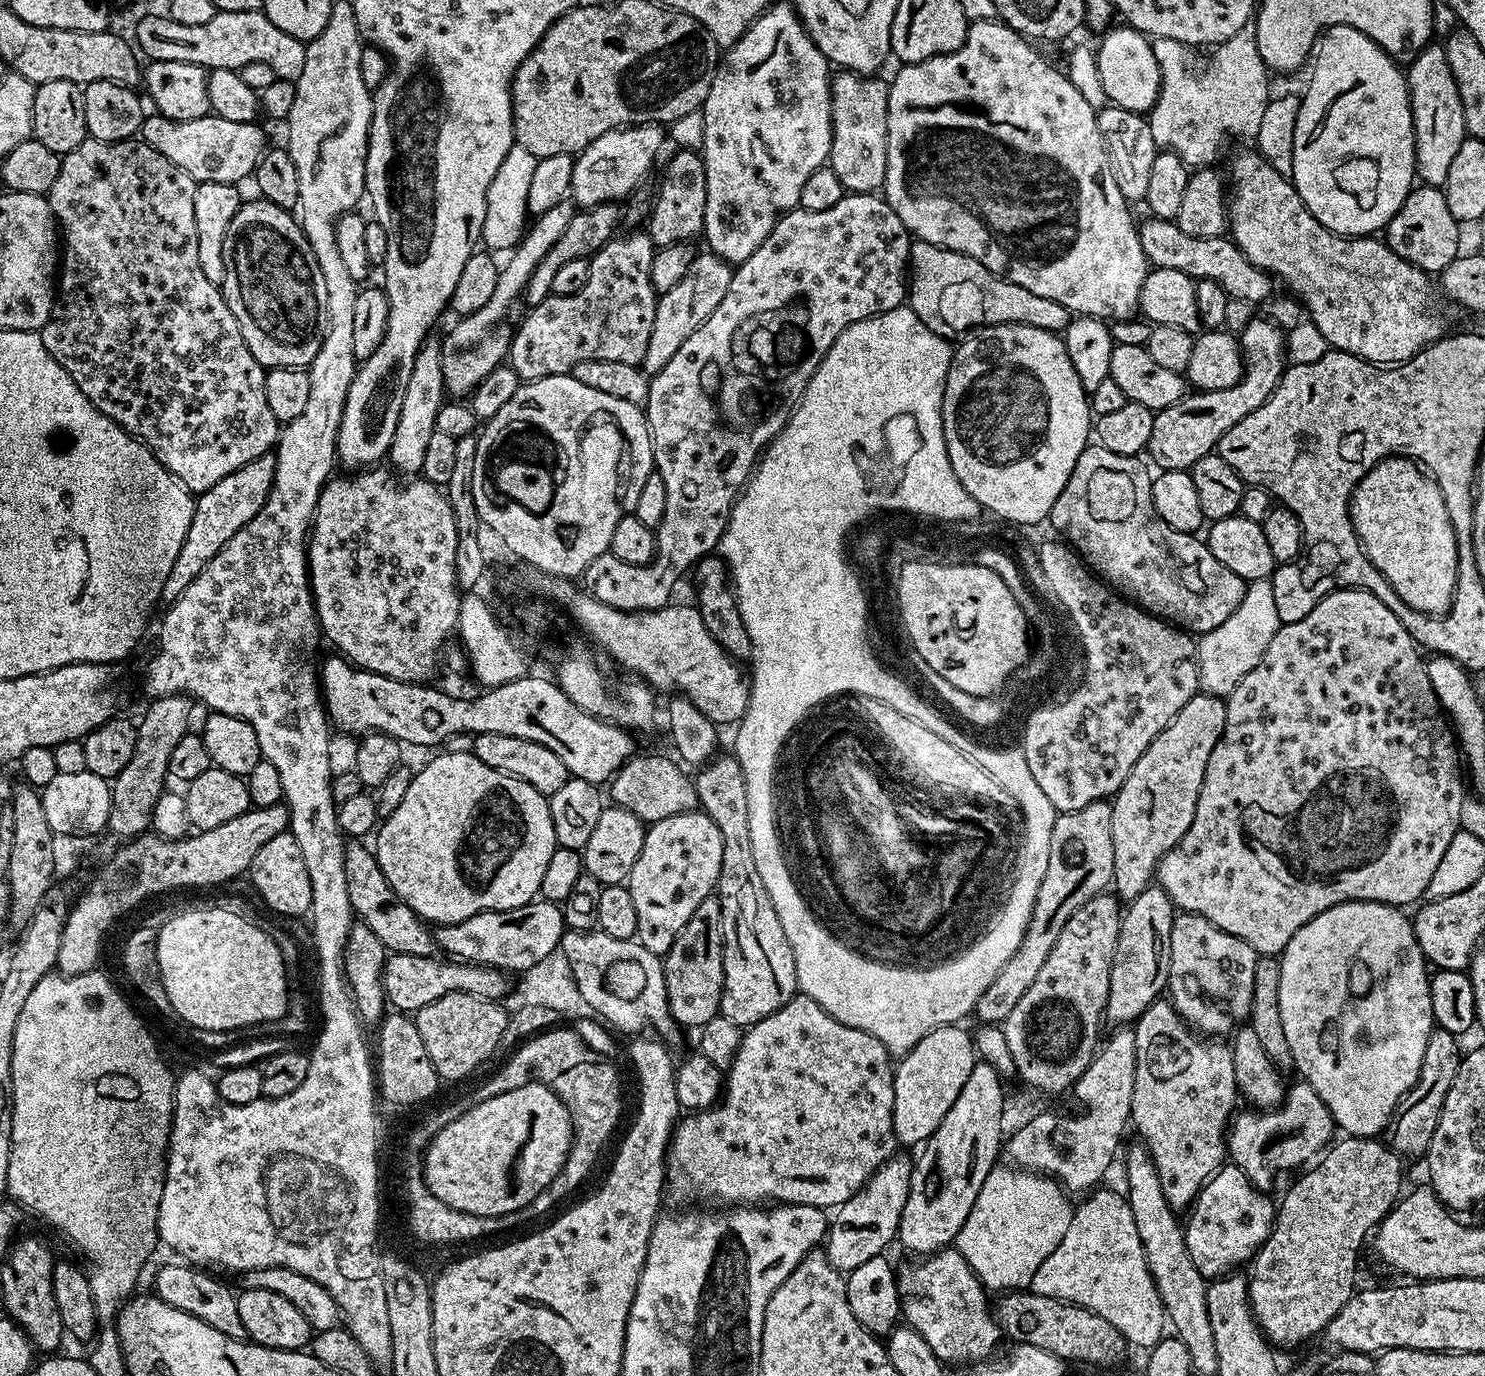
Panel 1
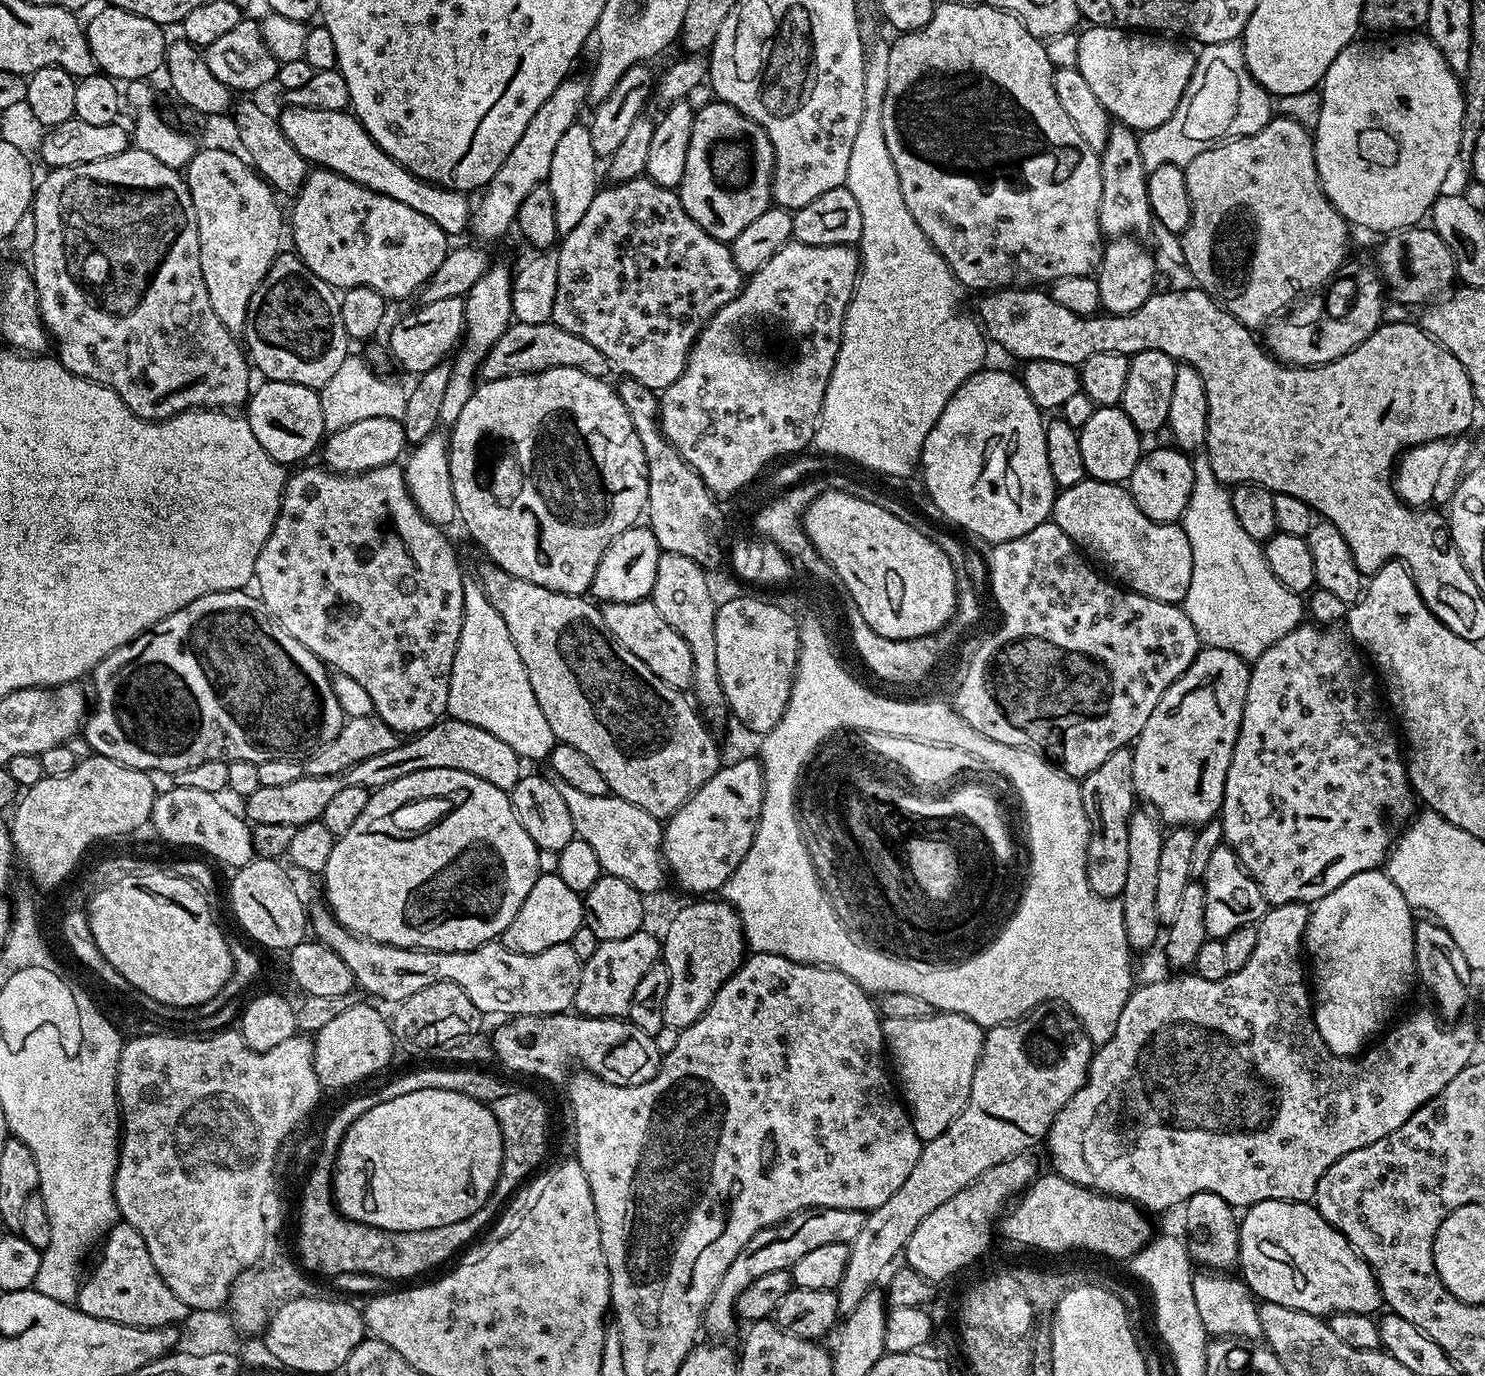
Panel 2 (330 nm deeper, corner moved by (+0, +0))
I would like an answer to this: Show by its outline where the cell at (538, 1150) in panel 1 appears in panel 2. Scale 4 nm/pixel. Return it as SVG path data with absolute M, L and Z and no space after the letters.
M427 1088L426 1090L414 1090L410 1094L402 1094L390 1102L382 1102L378 1106L374 1106L374 1110L368 1110L362 1114L349 1126L349 1130L344 1136L335 1162L335 1175L338 1178L340 1176L340 1192L344 1195L343 1213L354 1221L359 1216L364 1216L364 1224L385 1228L388 1231L418 1231L420 1228L438 1228L450 1223L462 1222L490 1199L491 1192L500 1177L503 1157L502 1130L489 1105L478 1102L466 1094L458 1094L454 1090Z

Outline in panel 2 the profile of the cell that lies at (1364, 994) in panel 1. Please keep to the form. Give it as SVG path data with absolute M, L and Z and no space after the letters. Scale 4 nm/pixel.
M1384 870L1354 874L1354 878L1346 878L1342 886L1311 905L1304 931L1304 952L1310 961L1310 992L1314 997L1316 1029L1334 1055L1353 1057L1365 1051L1373 1037L1389 1023L1387 1020L1395 1014L1396 1007L1407 998L1416 976L1415 929L1414 909Z

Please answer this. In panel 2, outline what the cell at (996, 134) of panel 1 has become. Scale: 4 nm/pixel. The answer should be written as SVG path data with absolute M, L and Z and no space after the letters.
M952 2L952 4L937 3L936 12L930 18L930 22L926 22L926 26L922 26L916 32L906 32L897 35L895 38L897 40L893 39L888 49L886 98L882 102L882 134L886 134L886 150L890 150L890 158L894 162L894 170L898 170L898 182L902 186L902 198L906 198L906 206L910 210L914 222L918 222L922 234L926 234L926 238L934 246L934 250L938 250L938 254L950 266L950 270L956 276L956 281L965 289L977 288L980 294L984 294L989 290L1003 290L1005 288L1023 288L1028 290L1033 286L1050 286L1058 278L1093 275L1100 267L1100 259L1104 253L1105 246L1105 241L1102 239L1100 231L1100 203L1102 202L1100 157L1094 150L1090 150L1090 146L1086 146L1086 141L1079 136L1078 130L1074 127L1074 122L1070 122L1070 117L1067 116L1066 110L1062 110L1062 106L1058 103L1058 94L1054 94L1054 78L1052 77L1054 69L1044 49L1045 41L1039 40L1034 34L1030 34L1030 30L1026 30L1026 26L1018 17L1011 16L1009 12L992 8L986 2L973 2L970 6L962 6L959 2Z

